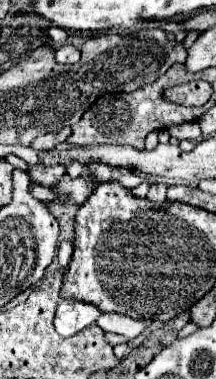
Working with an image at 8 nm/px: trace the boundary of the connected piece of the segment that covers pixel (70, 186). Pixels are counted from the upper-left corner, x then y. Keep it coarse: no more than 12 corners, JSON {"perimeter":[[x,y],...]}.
{"perimeter":[[69,176],[55,188],[61,200],[79,206],[95,190],[95,182]]}

